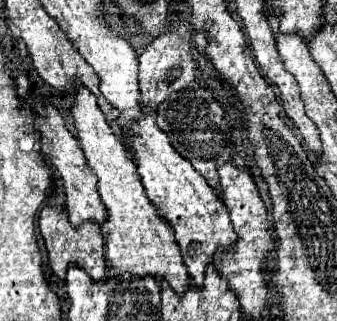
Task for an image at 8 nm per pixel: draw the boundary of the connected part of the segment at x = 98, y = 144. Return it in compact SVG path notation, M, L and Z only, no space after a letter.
M82 86L74 94L72 116L86 162L98 176L98 192L108 210L108 220L102 224L104 250L106 260L110 264L106 268L106 274L110 278L150 276L156 280L166 280L178 294L184 294L184 290L188 290L190 286L190 276L182 262L182 254L174 240L174 232L170 224L156 214L156 208L146 198L144 186L140 182L140 176L136 174L136 166L128 150L108 126L102 110L96 106L96 98Z

